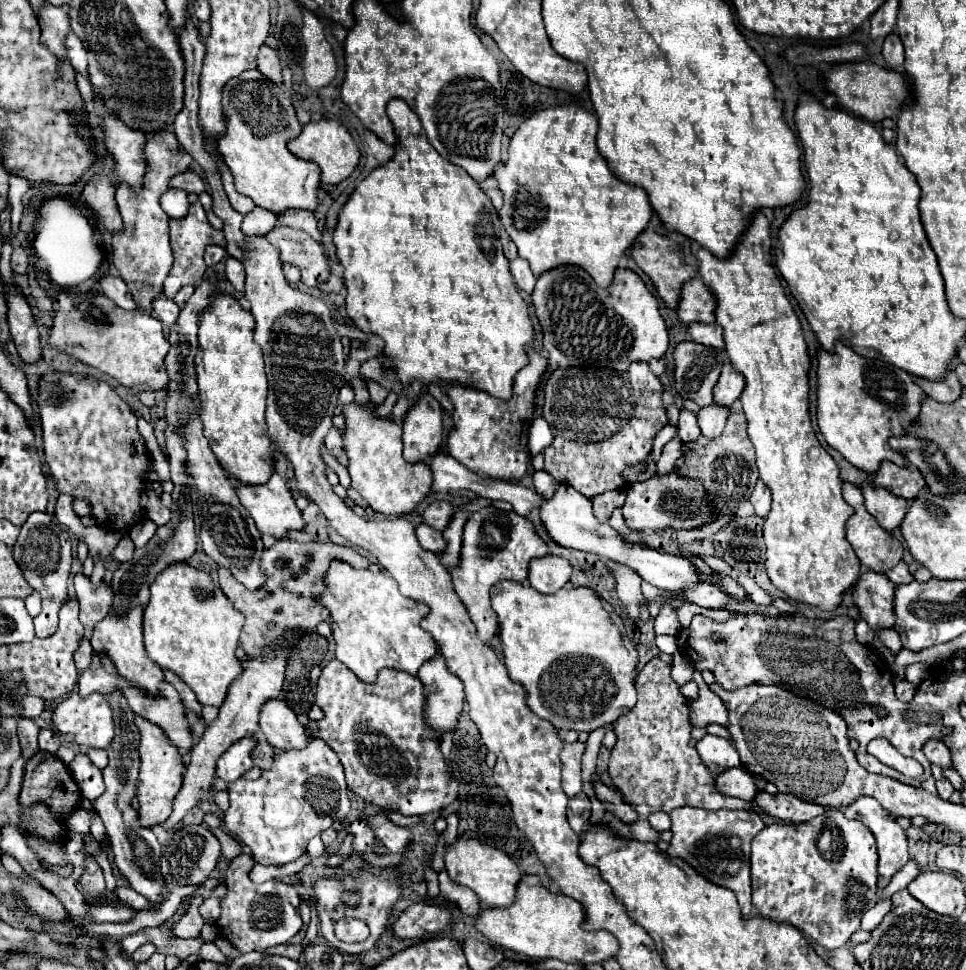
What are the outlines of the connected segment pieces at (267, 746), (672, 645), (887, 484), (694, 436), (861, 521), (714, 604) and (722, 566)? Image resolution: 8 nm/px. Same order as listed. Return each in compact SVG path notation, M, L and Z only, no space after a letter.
M259 737L259 739L257 739L257 747L253 749L253 761L255 761L261 769L265 769L265 767L269 767L269 765L273 763L273 753L275 753L273 745L271 745L269 741L265 741L263 737Z
M657 635L657 647L659 647L659 651L673 655L677 651L677 639L671 635Z
M885 461L881 469L875 473L875 483L889 489L895 497L903 497L907 501L915 499L919 491L925 487L925 479L917 469L897 467L891 461Z
M683 409L681 415L679 415L679 427L677 427L677 435L689 443L689 441L697 441L699 435L701 435L701 429L697 425L697 415Z
M843 483L843 497L845 501L853 507L853 517L847 521L847 541L851 543L851 547L855 549L859 561L863 567L875 571L875 573L885 573L887 569L895 567L901 559L903 559L903 543L895 539L893 533L885 531L871 513L867 513L865 505L863 505L863 495L859 491L859 487L851 485L851 483Z
M699 583L693 585L691 589L683 589L683 597L687 603L695 603L699 607L709 607L709 609L723 607L729 601L729 597L717 585L711 583Z
M701 555L701 559L714 571L731 575L733 569L722 559L713 556Z

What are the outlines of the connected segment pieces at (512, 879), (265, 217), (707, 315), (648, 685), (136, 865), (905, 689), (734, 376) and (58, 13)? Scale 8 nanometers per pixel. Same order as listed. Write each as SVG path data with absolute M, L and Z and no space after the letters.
M455 839L447 845L445 851L445 869L453 881L473 889L483 907L507 907L515 901L517 883L521 879L521 871L515 861L511 861L501 849L489 847L477 839Z
M255 207L253 211L249 211L245 217L243 217L243 233L245 235L267 235L273 227L277 225L277 217L273 213L269 213L267 209L259 209Z
M699 277L683 285L683 295L677 315L685 325L693 321L715 323L715 295Z
M651 659L637 675L637 705L613 723L617 743L611 749L609 777L623 799L647 819L655 811L671 813L677 807L721 809L723 795L715 789L715 777L703 765L697 749L689 745L689 701L671 679L671 665Z
M111 693L109 703L113 709L113 717L115 717L115 739L107 749L109 765L103 769L105 793L95 801L95 809L107 827L117 869L121 871L123 877L127 877L129 885L149 901L149 905L157 905L157 903L161 903L163 889L165 889L165 879L159 869L161 845L151 829L139 827L137 811L131 807L131 799L135 797L135 781L137 781L137 773L139 773L139 739L141 739L141 735L133 723L135 713L127 705L125 697L121 693Z
M905 679L895 683L895 695L897 695L897 699L899 699L899 701L905 701L905 703L909 703L909 701L913 699L915 691L917 691L917 689L915 689L915 685L907 683Z
M725 361L723 369L721 369L721 377L719 383L715 385L713 393L715 393L715 403L723 405L723 407L731 407L739 397L741 391L745 387L745 379L739 371L733 369L733 365L729 361Z
M45 1L45 5L39 9L39 25L41 25L41 43L51 49L55 55L65 57L65 45L63 39L71 31L69 27L69 15L67 7L55 7Z

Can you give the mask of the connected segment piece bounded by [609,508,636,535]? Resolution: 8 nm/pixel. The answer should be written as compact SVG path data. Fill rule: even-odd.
M620 508L615 509L609 519L609 524L622 535L636 533L635 530L632 530L625 525L624 518L621 512L622 511Z

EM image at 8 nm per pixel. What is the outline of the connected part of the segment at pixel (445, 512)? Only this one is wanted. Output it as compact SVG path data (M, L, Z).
M435 501L435 503L431 503L431 505L425 509L425 513L423 513L423 523L431 525L431 527L437 529L437 531L443 531L443 527L449 525L453 513L455 513L455 509L453 509L447 501Z

